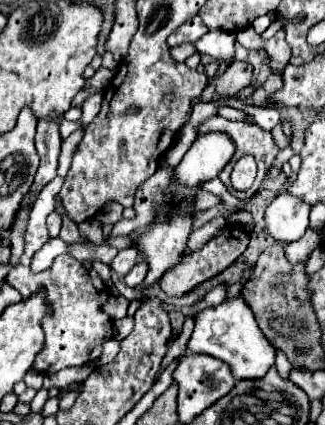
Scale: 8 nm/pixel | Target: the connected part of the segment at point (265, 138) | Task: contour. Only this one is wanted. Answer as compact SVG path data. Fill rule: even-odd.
M212 116L206 122L202 122L196 132L198 134L206 134L206 132L226 132L230 136L230 140L236 144L236 154L230 158L230 162L224 166L224 170L220 172L220 180L228 186L230 180L230 172L234 168L234 162L244 156L244 154L252 154L256 158L258 164L258 176L256 176L253 185L246 191L236 192L234 195L240 199L253 196L262 185L262 178L268 172L268 168L272 166L276 154L280 152L272 132L262 130L258 124L250 124L250 122L232 122L226 120L222 116Z

